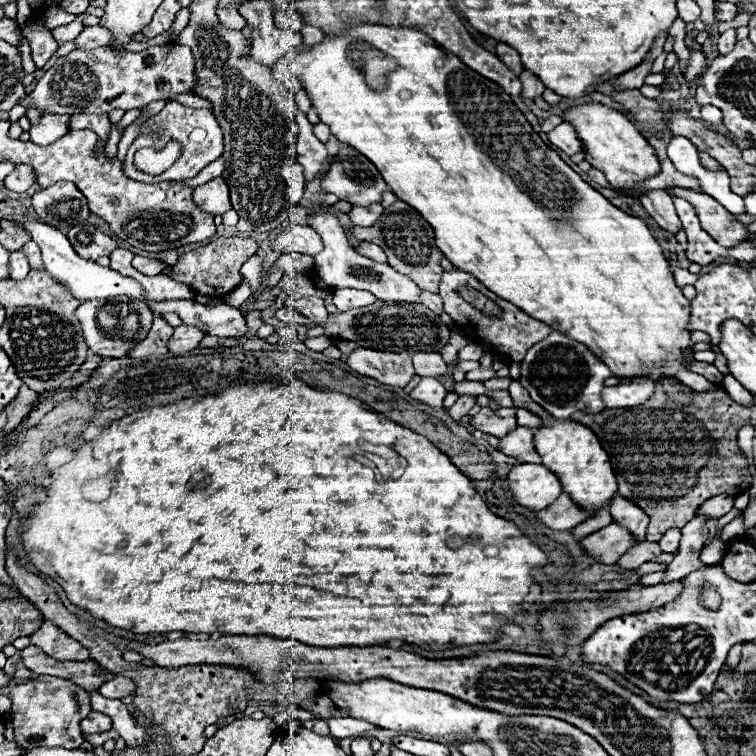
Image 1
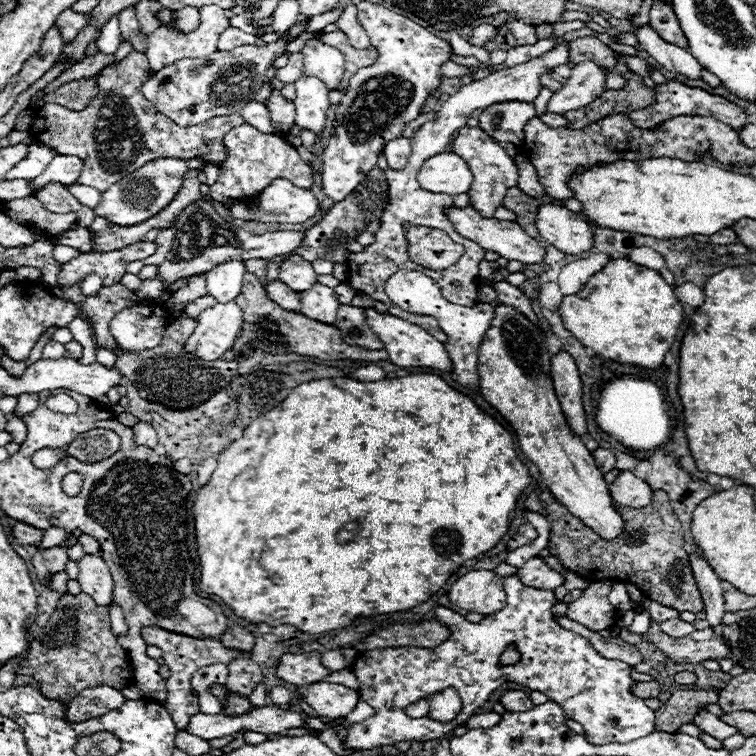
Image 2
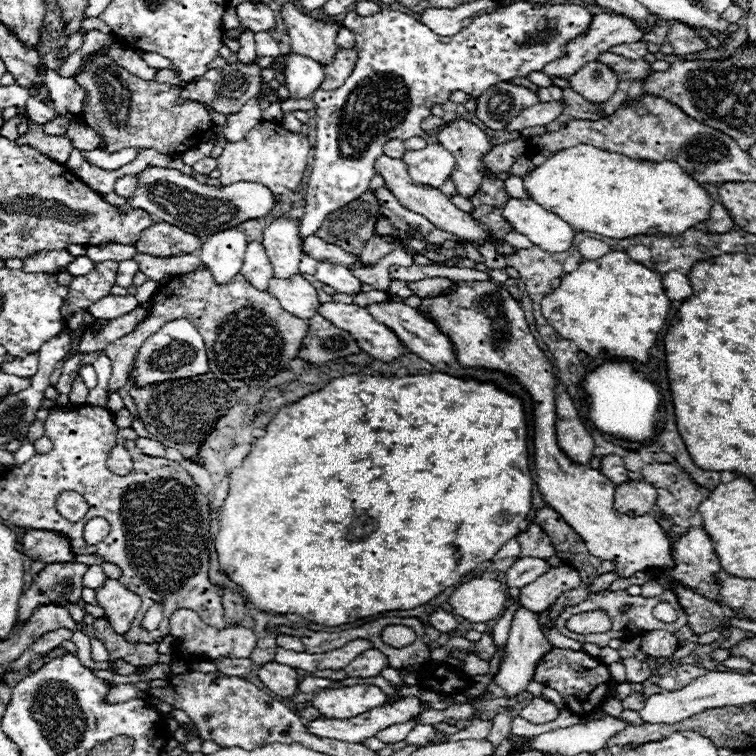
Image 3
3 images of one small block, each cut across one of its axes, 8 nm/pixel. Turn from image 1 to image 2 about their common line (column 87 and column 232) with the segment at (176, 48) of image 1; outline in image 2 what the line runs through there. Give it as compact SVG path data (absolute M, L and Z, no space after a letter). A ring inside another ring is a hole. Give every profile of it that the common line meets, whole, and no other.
M296 22L294 28L286 32L290 40L276 40L264 46L238 46L230 52L214 52L204 60L178 60L172 68L164 68L164 72L152 74L148 82L142 86L142 94L150 100L156 110L180 126L196 126L214 116L226 116L240 112L248 102L256 98L256 92L264 86L268 68L276 58L286 52L286 46L306 34L308 22Z

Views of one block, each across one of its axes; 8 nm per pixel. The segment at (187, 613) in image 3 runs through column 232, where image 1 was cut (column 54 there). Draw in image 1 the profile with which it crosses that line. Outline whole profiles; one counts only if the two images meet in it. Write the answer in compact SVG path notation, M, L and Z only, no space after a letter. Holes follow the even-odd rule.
M48 620L36 634L30 636L30 642L56 660L90 660L88 648L72 640L68 634L64 634L58 626L54 626Z

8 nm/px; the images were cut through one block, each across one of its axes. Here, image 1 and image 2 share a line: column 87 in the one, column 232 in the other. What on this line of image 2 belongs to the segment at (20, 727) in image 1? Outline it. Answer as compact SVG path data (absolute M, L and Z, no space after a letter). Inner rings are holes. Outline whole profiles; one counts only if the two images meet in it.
M212 684L210 688L210 694L218 698L218 702L222 704L226 716L242 716L250 710L250 700L246 696L240 696L238 692L230 692L226 686L220 686L220 684Z

